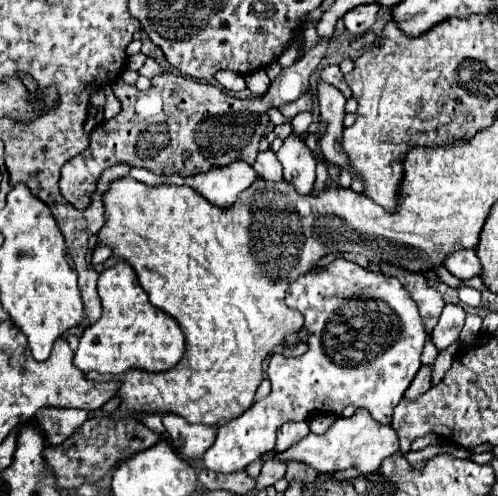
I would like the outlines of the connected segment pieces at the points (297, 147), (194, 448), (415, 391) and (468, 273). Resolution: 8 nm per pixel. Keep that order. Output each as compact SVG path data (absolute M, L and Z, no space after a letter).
M290 133L276 155L284 167L284 179L288 179L298 193L310 193L314 187L316 155L308 149L304 137Z
M162 413L164 429L168 431L172 445L184 455L184 457L200 457L208 447L212 447L216 439L216 429L208 425L192 425L180 415L174 413Z
M422 365L420 371L416 373L416 379L412 381L412 387L408 387L408 391L406 391L406 399L416 399L424 391L428 391L430 385L432 385L432 367Z
M472 249L472 251L456 251L456 253L448 255L448 259L444 261L444 267L454 277L460 277L460 279L472 279L472 277L480 275L480 271L482 271L476 249Z

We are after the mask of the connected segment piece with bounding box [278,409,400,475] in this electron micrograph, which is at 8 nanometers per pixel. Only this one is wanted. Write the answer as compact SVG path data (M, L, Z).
M356 409L356 413L352 417L336 419L332 423L332 427L322 435L310 433L308 437L304 437L302 441L292 445L290 449L280 453L278 457L284 461L300 459L302 463L314 467L320 473L334 473L334 471L354 467L362 475L370 475L370 473L378 471L384 457L398 453L398 441L400 441L398 433L392 425L378 423L366 409Z

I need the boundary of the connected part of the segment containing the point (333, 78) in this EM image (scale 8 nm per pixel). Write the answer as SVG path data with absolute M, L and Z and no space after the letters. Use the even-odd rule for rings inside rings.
M328 65L328 67L324 67L322 73L320 73L320 79L326 81L326 83L330 83L330 85L334 85L334 87L338 87L338 89L346 95L346 99L352 95L352 93L348 91L348 85L344 83L344 75L342 75L342 71L340 71L338 65Z

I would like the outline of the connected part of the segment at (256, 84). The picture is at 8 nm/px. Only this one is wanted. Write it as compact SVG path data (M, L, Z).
M262 69L262 71L256 71L256 73L252 73L252 75L244 75L246 77L246 87L254 93L254 95L264 95L266 93L266 89L270 87L270 79L268 79L268 75L266 75L266 71Z

